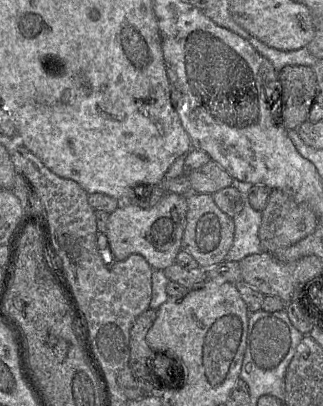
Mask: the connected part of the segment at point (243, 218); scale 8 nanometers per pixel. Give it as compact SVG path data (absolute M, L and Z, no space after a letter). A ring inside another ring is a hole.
M233 179L232 186L241 193L243 209L233 218L235 225L234 239L225 261L239 262L248 255L260 254L264 251L259 239L262 212L252 208L248 198L253 184Z

